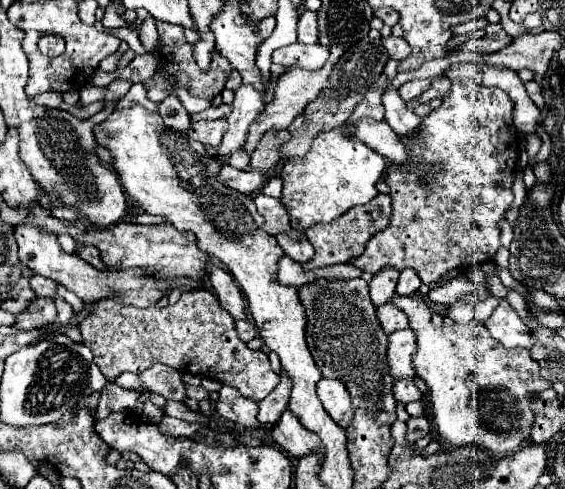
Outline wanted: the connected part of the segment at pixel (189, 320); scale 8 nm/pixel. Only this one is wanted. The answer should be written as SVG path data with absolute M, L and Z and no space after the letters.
M194 289L182 293L178 303L158 307L132 307L118 299L100 301L100 309L92 313L84 325L80 325L82 341L92 349L94 361L108 381L124 371L142 373L154 363L164 363L180 373L206 375L226 385L234 385L244 397L262 401L278 383L280 375L270 369L268 355L264 351L252 351L236 335L234 319L228 311L220 309L220 303L208 289Z

